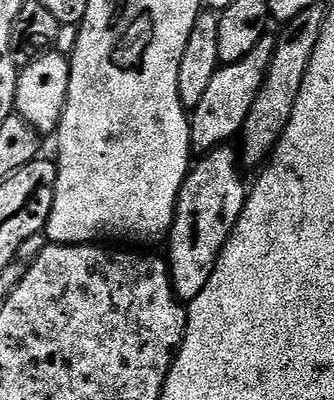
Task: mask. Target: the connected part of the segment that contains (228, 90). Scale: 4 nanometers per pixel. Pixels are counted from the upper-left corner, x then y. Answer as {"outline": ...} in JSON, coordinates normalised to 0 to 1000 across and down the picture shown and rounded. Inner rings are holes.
{"outline":[[[793,85],[725,145],[698,160],[677,160],[647,173],[641,195],[629,195],[629,218],[617,223],[617,238],[605,255],[572,273],[569,345],[575,348],[575,375],[587,385],[635,380],[653,368],[680,363],[689,350],[701,353],[722,338],[722,320],[749,285],[760,250],[772,245],[772,230],[784,223],[787,200],[796,195],[799,178],[811,165],[811,145],[826,125],[826,100],[811,88]]]}

